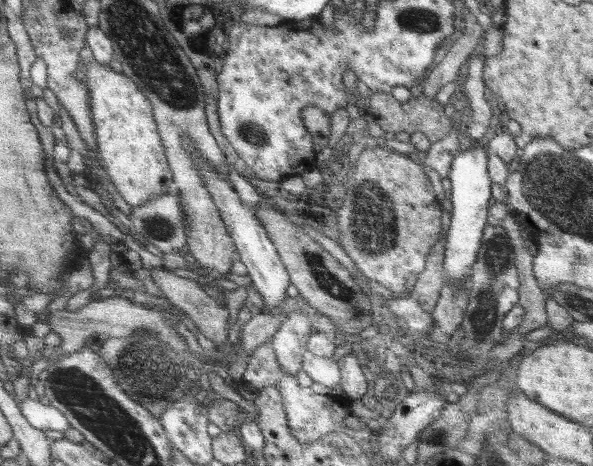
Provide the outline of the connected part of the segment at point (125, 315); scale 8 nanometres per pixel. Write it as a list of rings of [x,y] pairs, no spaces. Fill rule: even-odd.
[[[125,297],[100,298],[75,311],[64,309],[53,313],[47,308],[40,309],[37,312],[37,319],[49,323],[50,331],[54,331],[61,338],[64,353],[77,352],[87,342],[90,342],[89,337],[93,335],[106,333],[111,338],[123,338],[133,335],[140,329],[148,329],[156,337],[161,337],[162,341],[166,341],[166,344],[170,345],[170,348],[177,353],[184,355],[185,351],[188,351],[187,342],[183,336],[167,324],[167,320],[160,312],[153,308],[145,308],[142,305],[135,304]]]

